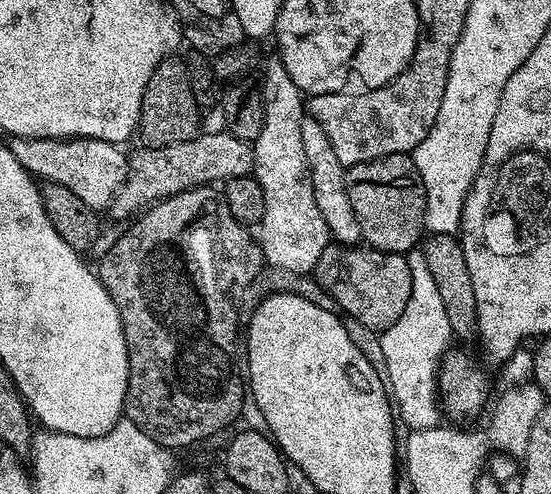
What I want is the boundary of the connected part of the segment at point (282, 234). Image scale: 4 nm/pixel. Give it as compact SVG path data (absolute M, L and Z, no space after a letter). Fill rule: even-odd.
M273 56L266 64L259 97L263 104L263 128L251 143L251 149L252 177L263 188L265 201L259 227L261 252L269 266L279 268L286 274L312 275L317 269L319 256L323 256L331 243L331 235L323 220L323 212L315 208L315 192L311 192L307 156L303 156L301 121L307 116L307 106L295 80L287 76L280 57Z

